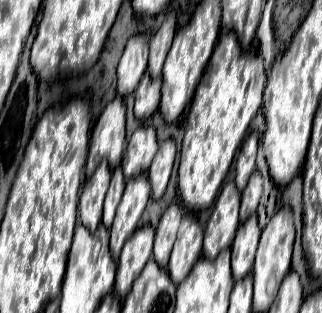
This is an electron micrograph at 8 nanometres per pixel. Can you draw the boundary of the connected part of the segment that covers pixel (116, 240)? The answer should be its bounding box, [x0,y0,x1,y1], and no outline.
[109,176,151,260]

